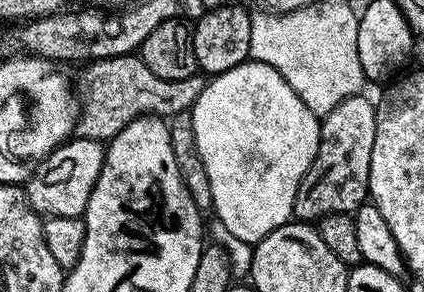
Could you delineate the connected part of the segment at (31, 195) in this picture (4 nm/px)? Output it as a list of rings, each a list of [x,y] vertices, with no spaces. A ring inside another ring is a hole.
[[[69,139],[53,150],[36,167],[36,172],[26,181],[26,195],[30,206],[41,217],[79,216],[83,217],[84,207],[92,193],[92,187],[98,182],[104,165],[105,145],[98,140]]]

